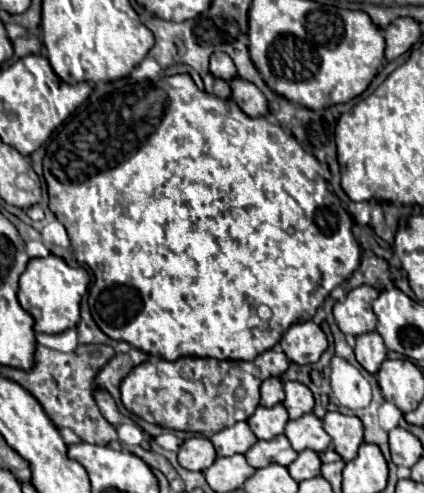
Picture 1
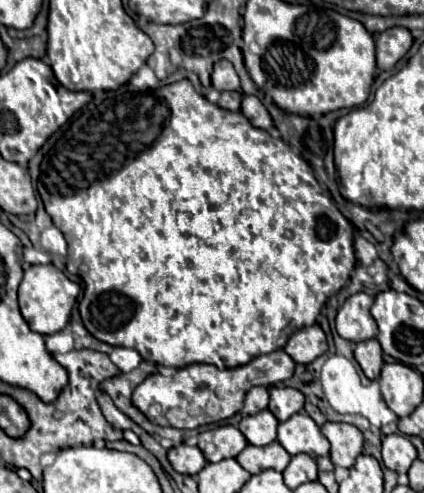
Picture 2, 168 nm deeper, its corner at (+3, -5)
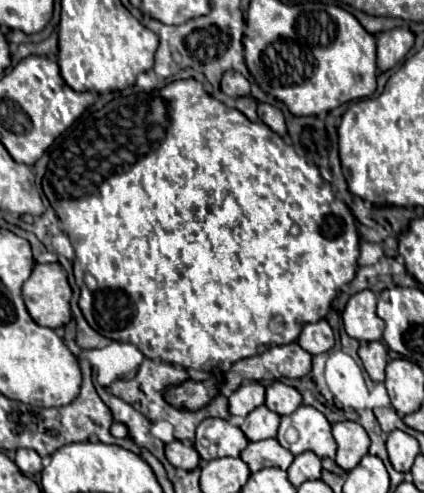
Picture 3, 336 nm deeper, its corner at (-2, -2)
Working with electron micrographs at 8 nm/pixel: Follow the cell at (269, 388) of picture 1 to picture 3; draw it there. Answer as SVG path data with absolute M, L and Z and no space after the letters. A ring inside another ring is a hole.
M259 382L241 384L227 398L231 416L247 416L251 410L261 406L263 402L265 402L265 388Z

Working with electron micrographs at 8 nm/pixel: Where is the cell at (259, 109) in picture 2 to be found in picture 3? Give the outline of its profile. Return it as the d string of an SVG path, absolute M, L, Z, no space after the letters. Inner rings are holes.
M259 104L257 106L257 112L259 112L261 122L265 122L273 132L277 132L279 136L285 136L287 134L285 118L283 118L283 114L281 114L279 108L275 108L271 104Z

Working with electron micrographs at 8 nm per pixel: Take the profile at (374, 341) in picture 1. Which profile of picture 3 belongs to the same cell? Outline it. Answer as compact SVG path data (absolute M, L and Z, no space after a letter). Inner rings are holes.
M363 342L359 346L359 358L361 358L361 362L363 362L371 380L375 380L375 382L385 380L387 350L379 342Z

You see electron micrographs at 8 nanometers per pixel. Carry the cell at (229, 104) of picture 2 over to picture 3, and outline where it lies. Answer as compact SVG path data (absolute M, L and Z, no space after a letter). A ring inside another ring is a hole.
M249 96L249 98L237 98L235 102L237 102L237 110L243 112L251 122L259 120L259 116L257 116L257 100L253 96Z

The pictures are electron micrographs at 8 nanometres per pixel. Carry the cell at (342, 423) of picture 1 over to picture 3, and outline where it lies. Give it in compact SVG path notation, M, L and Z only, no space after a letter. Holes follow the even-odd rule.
M345 420L345 422L333 424L333 436L335 436L335 442L339 446L335 462L345 472L353 470L369 450L369 436L367 436L365 428L357 422Z

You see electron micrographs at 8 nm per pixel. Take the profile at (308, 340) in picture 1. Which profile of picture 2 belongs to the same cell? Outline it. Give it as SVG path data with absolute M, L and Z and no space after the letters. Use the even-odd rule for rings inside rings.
M310 325L304 329L298 329L288 343L284 345L284 351L292 357L294 363L312 363L316 357L320 357L322 353L328 351L328 343L326 343L326 335L320 329L320 325Z

